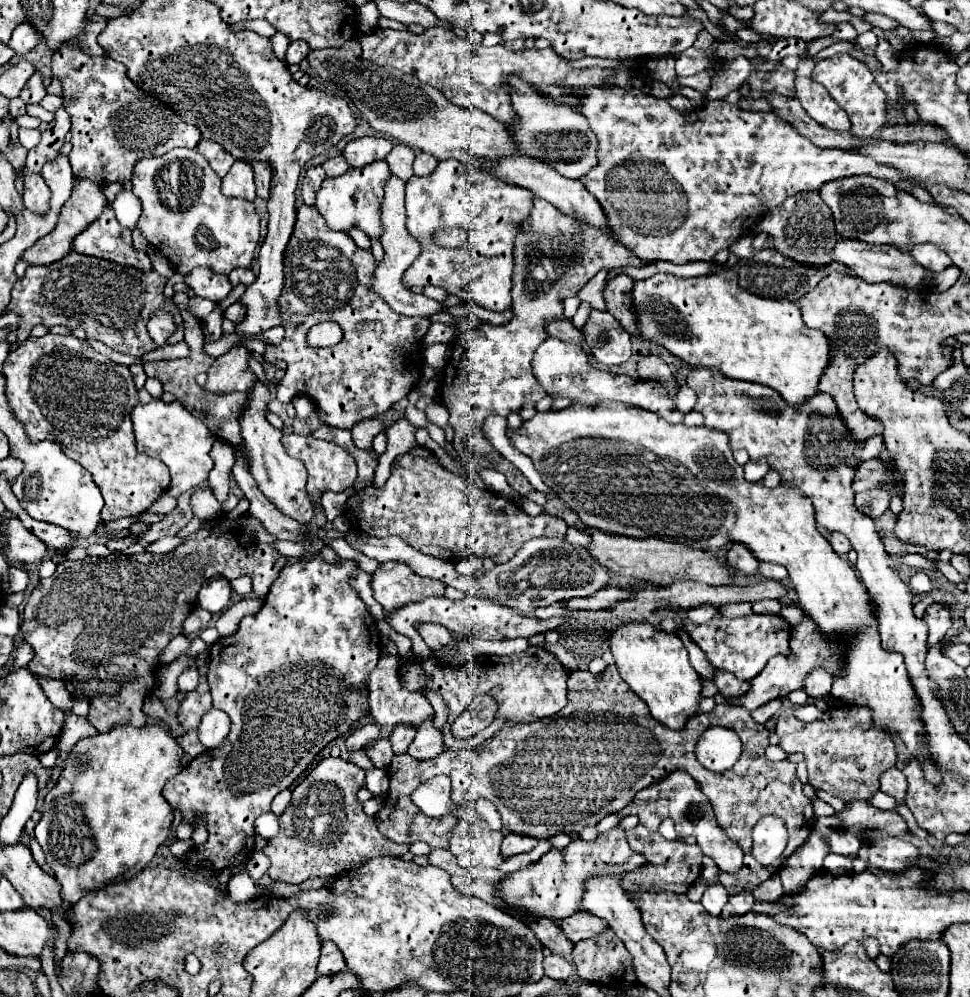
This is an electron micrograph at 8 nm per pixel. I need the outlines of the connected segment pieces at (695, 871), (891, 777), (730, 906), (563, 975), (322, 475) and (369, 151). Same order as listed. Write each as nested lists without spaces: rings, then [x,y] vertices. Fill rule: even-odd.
[[[637,825],[635,829],[627,831],[627,841],[629,845],[645,855],[647,863],[641,865],[641,869],[637,871],[629,871],[625,875],[621,875],[623,881],[623,891],[627,893],[627,897],[635,903],[635,889],[651,889],[655,893],[659,891],[671,891],[671,893],[687,893],[687,889],[699,879],[701,875],[701,859],[703,853],[699,849],[699,845],[689,845],[683,839],[675,839],[675,841],[667,841],[663,839],[659,833],[651,833],[645,827]]]
[[[889,769],[881,775],[881,791],[893,795],[897,801],[903,801],[905,791],[907,791],[907,779],[903,777],[903,773],[899,769]]]
[[[741,891],[737,895],[731,895],[727,905],[721,911],[721,917],[733,917],[733,915],[745,915],[751,911],[755,903],[755,897],[751,891]]]
[[[549,955],[543,961],[545,975],[551,979],[569,979],[575,973],[575,965],[559,955]]]
[[[283,435],[283,445],[287,449],[287,453],[299,461],[305,463],[307,471],[309,471],[309,485],[307,485],[307,493],[309,493],[309,499],[313,503],[321,503],[321,495],[327,493],[327,491],[333,491],[333,493],[341,493],[341,491],[347,491],[355,477],[357,477],[357,463],[355,459],[337,443],[333,441],[319,441],[315,437],[301,437],[301,435]]]
[[[361,137],[361,139],[349,141],[341,155],[351,167],[365,167],[373,161],[385,159],[391,147],[393,143],[383,137]]]

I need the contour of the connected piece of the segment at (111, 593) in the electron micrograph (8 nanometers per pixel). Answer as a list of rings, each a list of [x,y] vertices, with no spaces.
[[[219,515],[213,521],[205,521],[197,533],[189,535],[187,541],[171,553],[119,553],[57,565],[57,571],[49,579],[41,579],[39,585],[31,591],[23,609],[23,639],[35,649],[35,657],[29,663],[31,671],[39,677],[61,681],[119,681],[121,688],[118,696],[97,695],[89,699],[91,707],[87,721],[99,731],[109,731],[111,725],[119,723],[143,727],[147,723],[147,715],[143,713],[143,699],[151,695],[155,687],[155,673],[159,671],[157,659],[169,641],[181,633],[183,621],[189,617],[203,581],[215,575],[221,575],[229,581],[241,575],[249,575],[253,579],[253,593],[263,599],[287,563],[287,557],[273,549],[273,541],[275,537],[267,533],[253,515],[243,515],[239,519],[227,519],[225,515]]]

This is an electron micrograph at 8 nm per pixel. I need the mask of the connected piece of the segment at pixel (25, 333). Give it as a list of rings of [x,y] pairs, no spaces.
[[[71,251],[67,257],[51,265],[29,265],[25,279],[15,283],[13,299],[7,311],[21,317],[17,343],[29,337],[33,325],[65,325],[71,329],[81,327],[89,339],[103,341],[107,347],[119,353],[141,357],[157,349],[147,333],[147,323],[151,313],[159,307],[167,307],[177,321],[177,331],[169,337],[169,345],[183,341],[183,319],[173,297],[165,297],[165,283],[167,279],[153,269],[143,273],[127,265],[115,265],[115,261]]]

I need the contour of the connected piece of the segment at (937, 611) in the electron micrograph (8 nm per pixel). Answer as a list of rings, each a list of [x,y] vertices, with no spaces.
[[[935,603],[931,605],[925,615],[923,615],[923,623],[929,627],[929,639],[927,639],[927,647],[937,645],[939,641],[943,641],[945,633],[951,627],[951,611],[947,605],[943,603]]]

